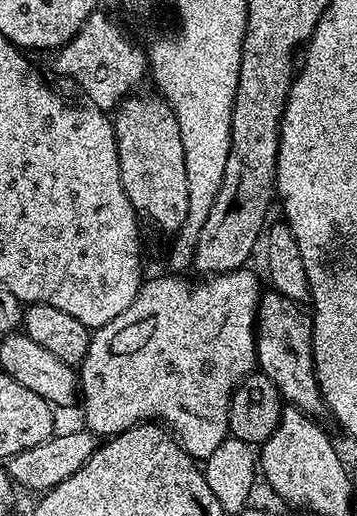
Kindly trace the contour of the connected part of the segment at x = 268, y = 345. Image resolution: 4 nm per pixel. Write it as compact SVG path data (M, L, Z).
M270 289L264 290L259 300L255 325L255 362L258 370L269 377L273 385L277 385L284 404L312 417L324 414L323 394L315 376L310 314L289 297Z

